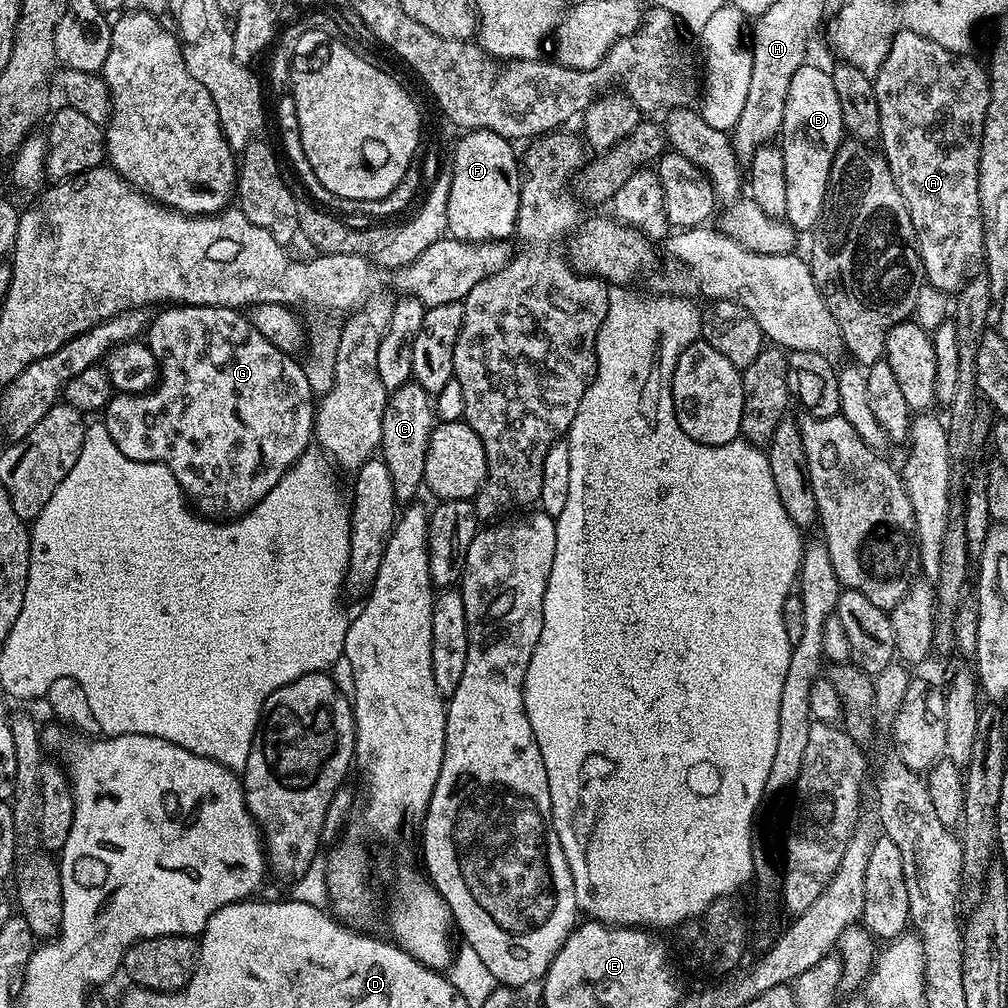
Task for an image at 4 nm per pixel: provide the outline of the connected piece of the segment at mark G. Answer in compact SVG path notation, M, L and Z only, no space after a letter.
M185 304L168 306L157 316L151 317L146 329L146 343L154 354L158 369L158 383L146 392L122 392L113 395L102 410L102 423L110 434L110 438L131 460L151 460L154 464L167 464L169 470L176 475L176 481L184 489L187 499L200 503L199 511L208 518L239 518L249 512L254 505L279 482L289 468L304 455L314 440L314 393L308 380L308 373L298 359L281 352L274 342L270 342L258 329L250 323L247 315L235 308L208 308L205 304Z

